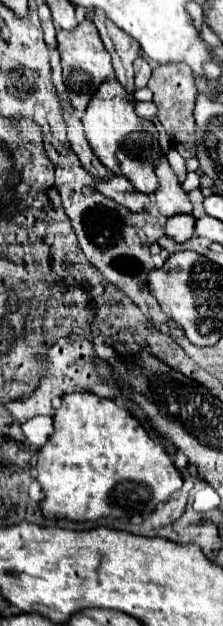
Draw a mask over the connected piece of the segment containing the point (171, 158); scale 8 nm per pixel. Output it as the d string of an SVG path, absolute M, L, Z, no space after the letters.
M173 147L166 154L166 157L172 169L174 170L175 174L177 175L180 184L182 184L187 175L185 160Z

